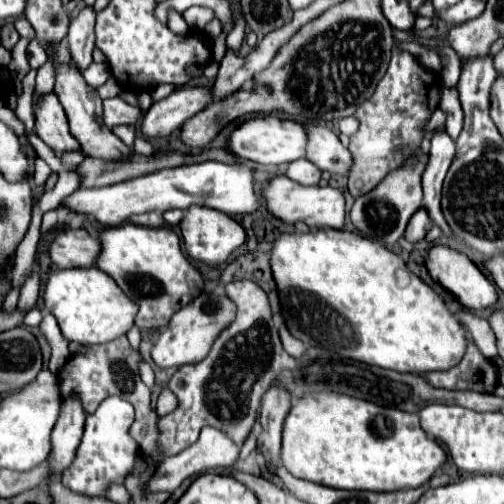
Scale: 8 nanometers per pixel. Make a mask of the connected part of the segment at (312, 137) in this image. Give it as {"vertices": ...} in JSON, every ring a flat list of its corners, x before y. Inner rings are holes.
{"vertices":[[304,124,304,130,308,132,308,144,306,144,306,158,316,164,320,170,326,170,330,174,348,174,352,168,352,156,350,152,340,144,338,136,324,128,314,124]]}

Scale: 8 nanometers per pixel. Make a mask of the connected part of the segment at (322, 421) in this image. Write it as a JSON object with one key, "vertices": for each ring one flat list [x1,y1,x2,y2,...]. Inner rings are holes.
{"vertices":[[314,392,296,400,286,416,282,436,282,466,292,476,342,490,420,488,446,462,442,446,420,428,418,414,376,406,338,392]]}

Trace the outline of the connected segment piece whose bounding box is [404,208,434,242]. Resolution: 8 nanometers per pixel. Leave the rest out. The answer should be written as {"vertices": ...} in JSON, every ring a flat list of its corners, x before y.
{"vertices":[[420,208,416,212,416,216,412,216,412,220,408,222,408,228,406,228,406,240,408,242,418,242,426,236,426,232,432,228,432,218,428,218,428,212,426,208]]}

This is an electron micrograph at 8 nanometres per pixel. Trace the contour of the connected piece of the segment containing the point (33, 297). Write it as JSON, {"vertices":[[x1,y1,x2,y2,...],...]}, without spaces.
{"vertices":[[36,270,28,280,26,284,22,286,22,292,20,292,20,300,18,300,18,306,20,310,30,310,34,308,36,300,38,300,38,294,40,294,40,272]]}

